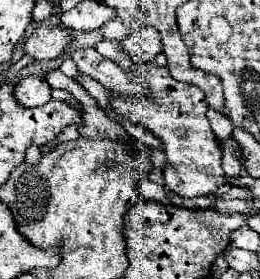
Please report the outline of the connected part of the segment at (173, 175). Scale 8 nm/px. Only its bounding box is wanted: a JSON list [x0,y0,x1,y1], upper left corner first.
[95,40,227,198]

